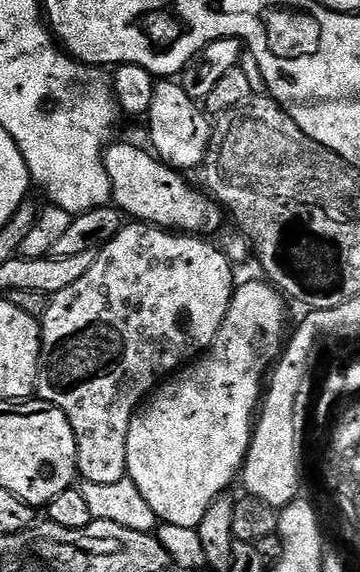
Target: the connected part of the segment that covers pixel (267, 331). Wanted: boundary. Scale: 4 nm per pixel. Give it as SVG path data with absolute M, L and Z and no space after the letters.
M245 281L242 285L240 282L234 288L229 310L213 344L192 363L162 381L133 414L127 431L127 475L143 491L143 499L151 503L158 522L196 529L203 515L207 515L207 507L242 472L249 442L253 440L255 414L263 397L263 378L276 362L286 336L286 298L272 284L261 281Z

